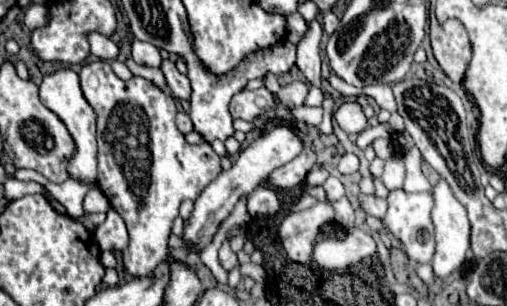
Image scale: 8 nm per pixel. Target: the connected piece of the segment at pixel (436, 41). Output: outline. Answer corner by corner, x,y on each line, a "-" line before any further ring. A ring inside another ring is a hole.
433,19
433,23
435,25
431,25
431,33
429,33
433,55
439,61
445,75
451,81
459,83
471,61
469,37
463,31
463,25
459,21
439,23

